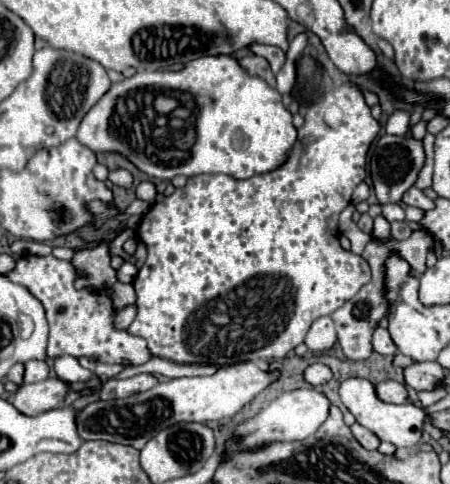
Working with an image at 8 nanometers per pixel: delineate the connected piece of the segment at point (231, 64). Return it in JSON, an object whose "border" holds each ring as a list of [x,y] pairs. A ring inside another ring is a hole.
{"border":[[[201,57],[185,65],[183,71],[137,71],[133,77],[113,83],[111,89],[101,97],[97,105],[83,117],[77,139],[87,145],[95,153],[119,153],[127,157],[139,171],[157,179],[173,179],[175,175],[193,177],[199,173],[225,173],[235,179],[249,179],[255,173],[267,173],[285,163],[295,139],[297,129],[293,127],[291,113],[283,107],[281,95],[277,89],[271,89],[265,79],[251,77],[233,57]],[[153,89],[181,89],[181,93],[189,93],[195,101],[195,127],[193,141],[187,149],[159,145],[153,109]]]}

